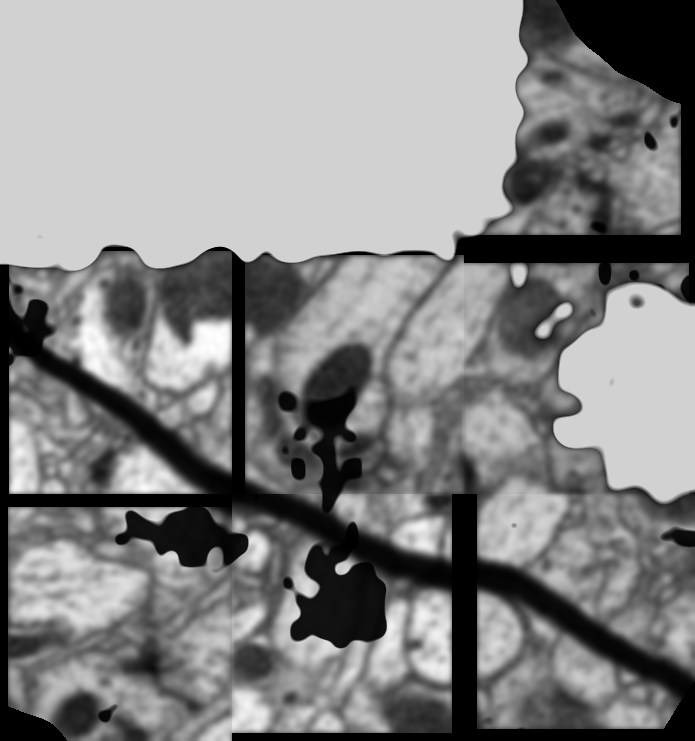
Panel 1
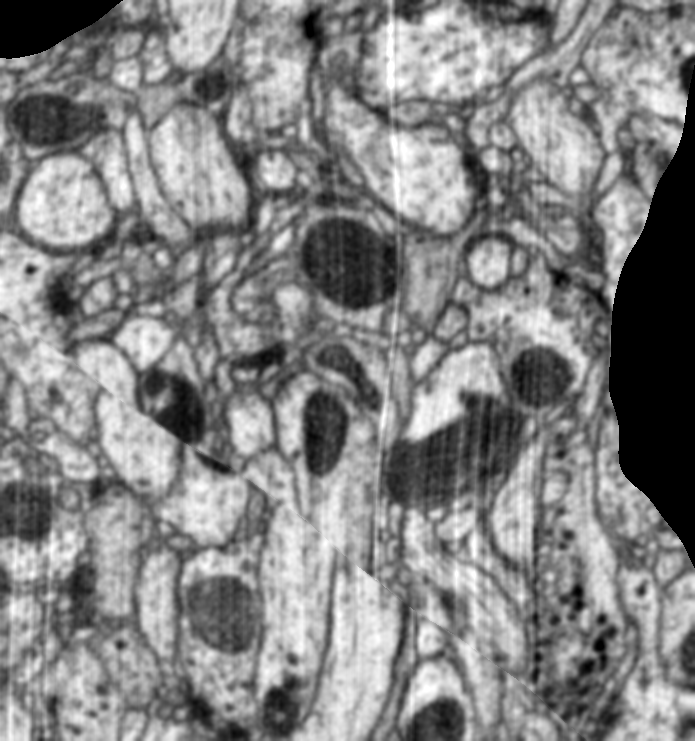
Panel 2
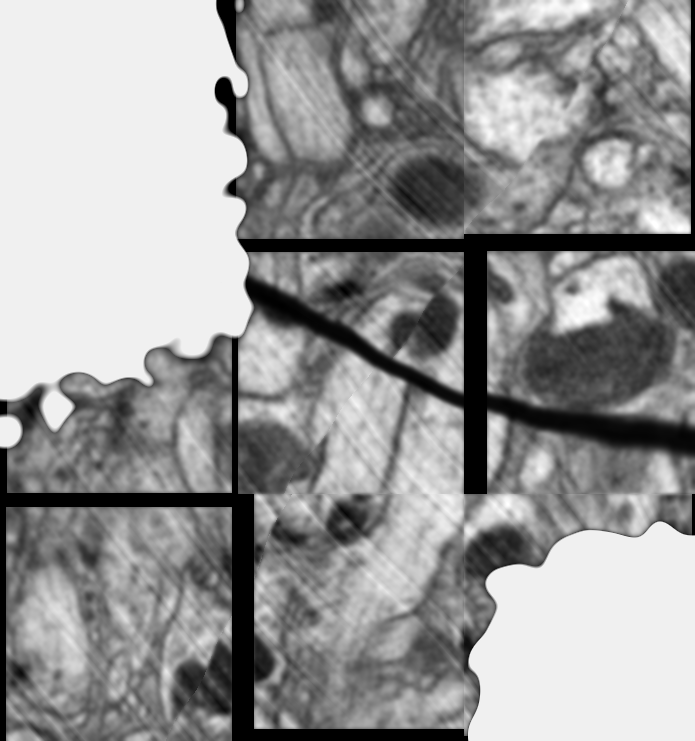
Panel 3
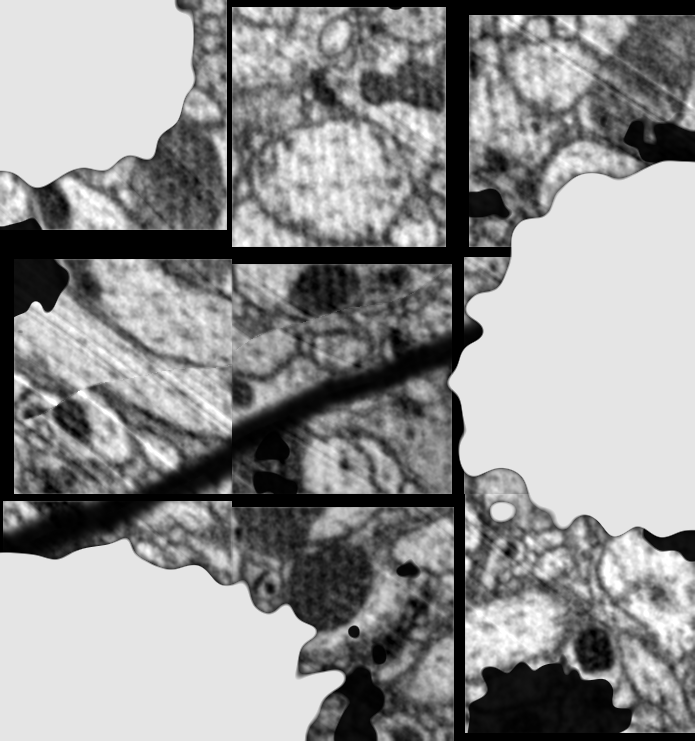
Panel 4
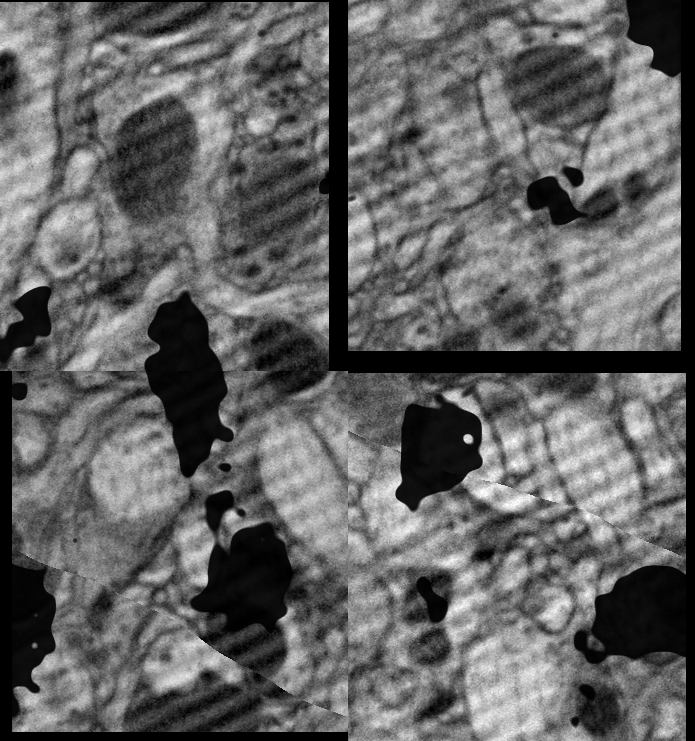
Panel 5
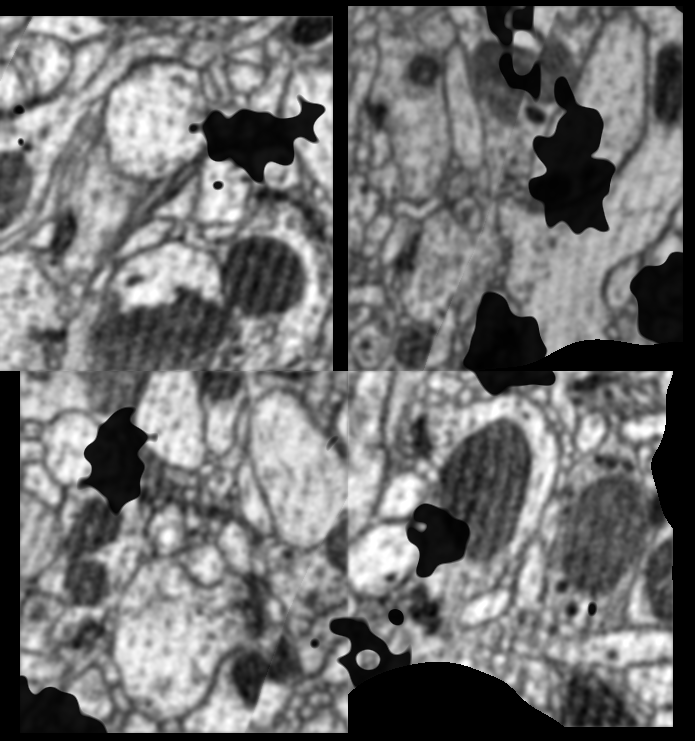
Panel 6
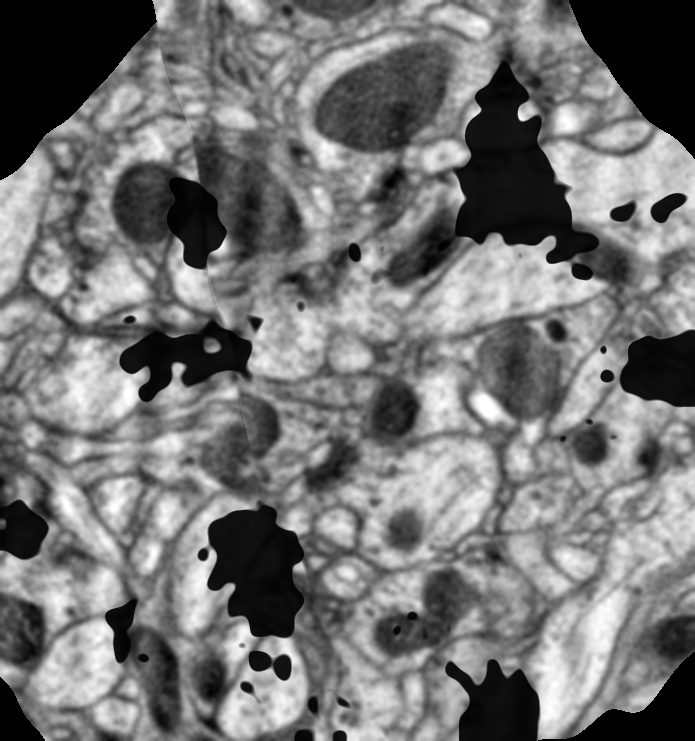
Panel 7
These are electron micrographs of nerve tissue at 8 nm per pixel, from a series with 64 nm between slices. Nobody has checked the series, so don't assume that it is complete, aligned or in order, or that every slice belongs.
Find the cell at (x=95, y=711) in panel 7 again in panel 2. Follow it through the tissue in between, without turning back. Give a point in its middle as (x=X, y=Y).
(x=128, y=74)

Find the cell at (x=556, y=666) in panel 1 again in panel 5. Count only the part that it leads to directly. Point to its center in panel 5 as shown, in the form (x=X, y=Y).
(x=399, y=511)

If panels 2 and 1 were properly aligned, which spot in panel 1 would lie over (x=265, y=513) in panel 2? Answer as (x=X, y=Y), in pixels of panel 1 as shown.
(x=459, y=385)

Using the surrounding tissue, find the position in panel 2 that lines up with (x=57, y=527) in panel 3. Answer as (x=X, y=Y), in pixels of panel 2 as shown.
(x=23, y=679)

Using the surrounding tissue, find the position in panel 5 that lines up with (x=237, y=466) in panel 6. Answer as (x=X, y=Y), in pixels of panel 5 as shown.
(x=543, y=485)

